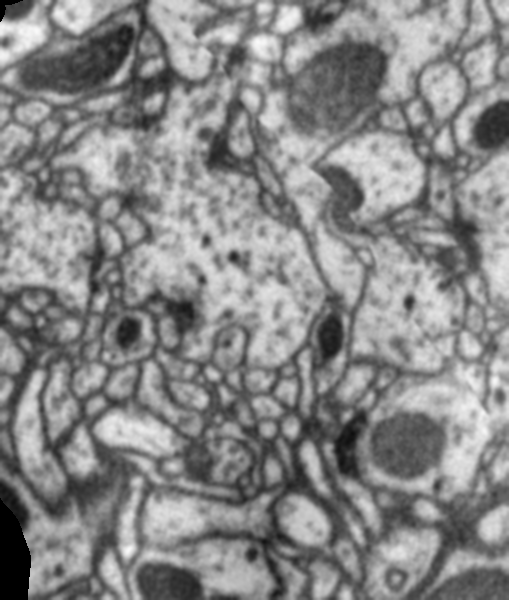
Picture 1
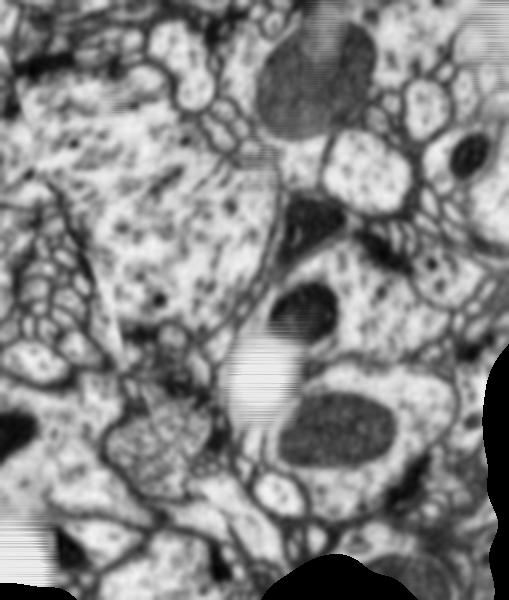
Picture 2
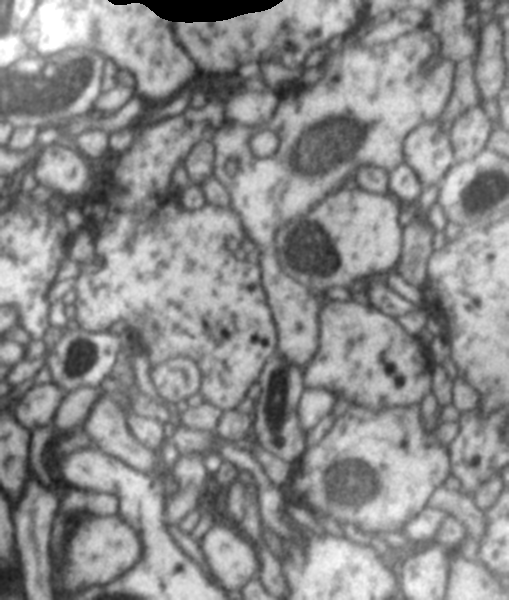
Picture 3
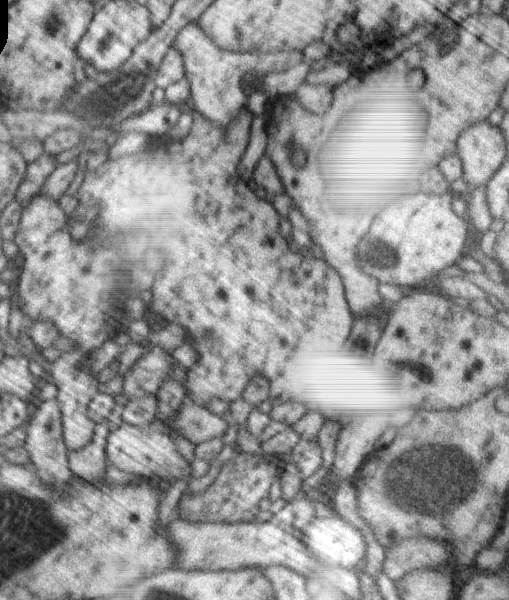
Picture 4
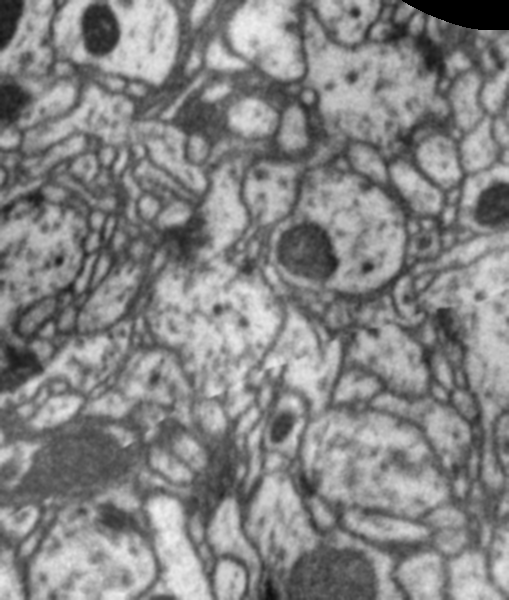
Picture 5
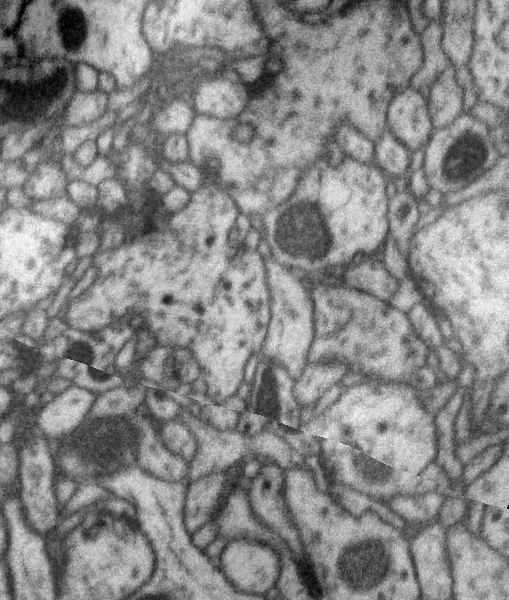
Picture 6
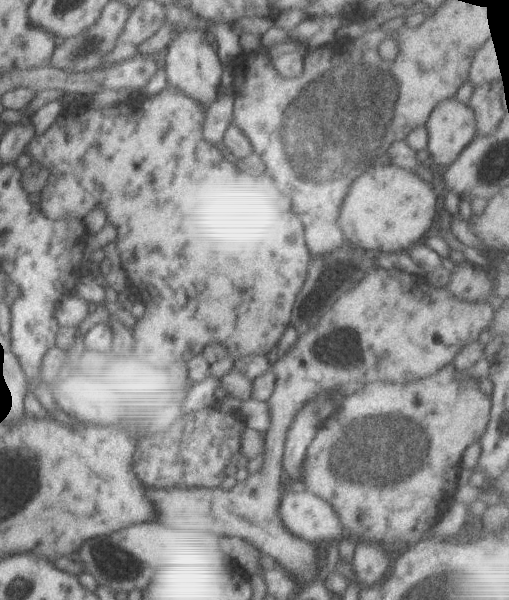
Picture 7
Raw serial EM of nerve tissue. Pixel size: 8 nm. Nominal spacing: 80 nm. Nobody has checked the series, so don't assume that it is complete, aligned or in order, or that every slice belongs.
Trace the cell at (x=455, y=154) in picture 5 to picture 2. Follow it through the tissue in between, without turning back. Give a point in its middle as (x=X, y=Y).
(x=429, y=107)

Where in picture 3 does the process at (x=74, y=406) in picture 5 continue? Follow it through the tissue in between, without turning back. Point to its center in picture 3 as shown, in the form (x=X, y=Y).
(x=37, y=409)

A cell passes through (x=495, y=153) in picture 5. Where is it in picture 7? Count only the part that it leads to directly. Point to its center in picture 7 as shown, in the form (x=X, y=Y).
(x=486, y=101)

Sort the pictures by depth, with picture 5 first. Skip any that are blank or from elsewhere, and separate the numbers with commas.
5, 6, 3, 1, 4, 7, 2

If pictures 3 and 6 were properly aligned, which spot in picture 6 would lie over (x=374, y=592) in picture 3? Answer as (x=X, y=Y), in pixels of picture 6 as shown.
(x=396, y=579)

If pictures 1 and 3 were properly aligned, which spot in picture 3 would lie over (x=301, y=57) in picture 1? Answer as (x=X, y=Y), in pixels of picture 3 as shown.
(x=286, y=120)

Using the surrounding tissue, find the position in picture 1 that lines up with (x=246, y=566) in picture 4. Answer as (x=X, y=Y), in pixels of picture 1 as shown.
(x=233, y=541)

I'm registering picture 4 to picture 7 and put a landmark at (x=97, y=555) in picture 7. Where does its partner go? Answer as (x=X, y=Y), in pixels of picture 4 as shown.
(x=140, y=596)

